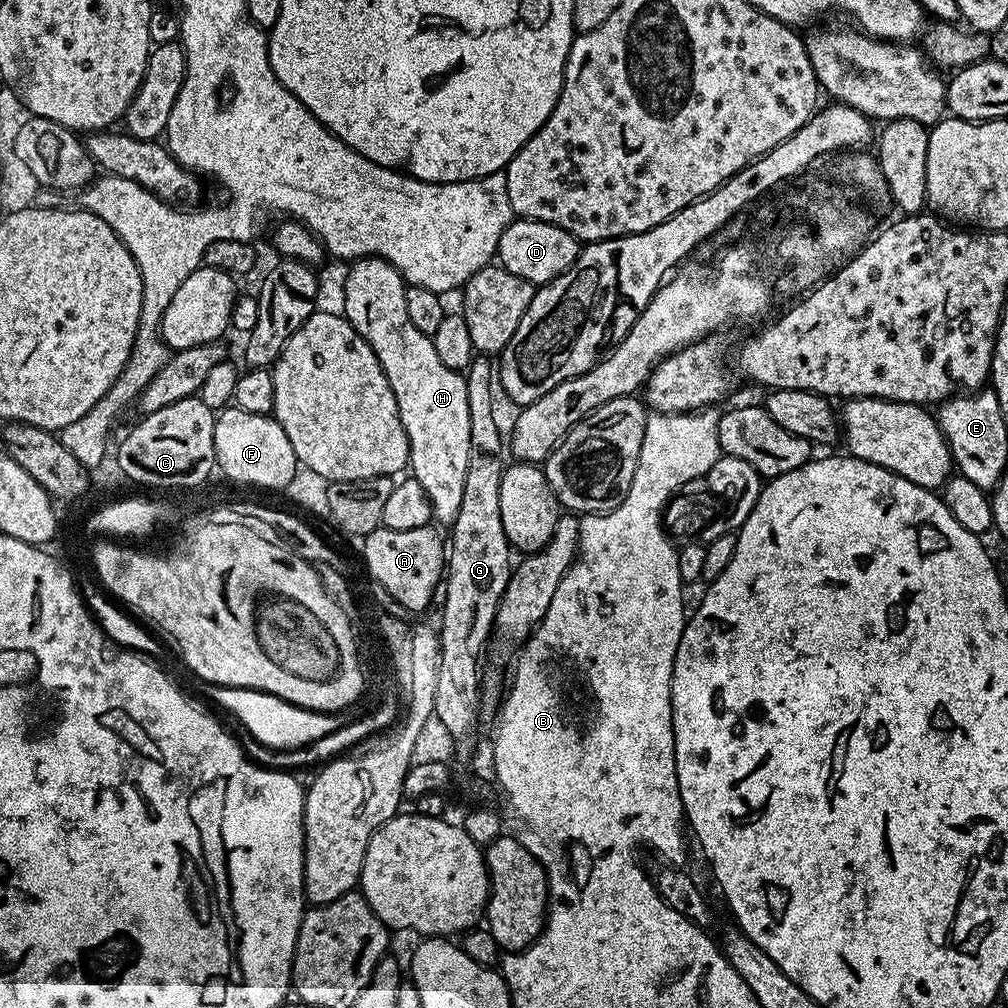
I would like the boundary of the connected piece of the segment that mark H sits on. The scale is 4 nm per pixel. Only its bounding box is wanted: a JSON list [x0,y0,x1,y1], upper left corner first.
[342,258,472,526]

